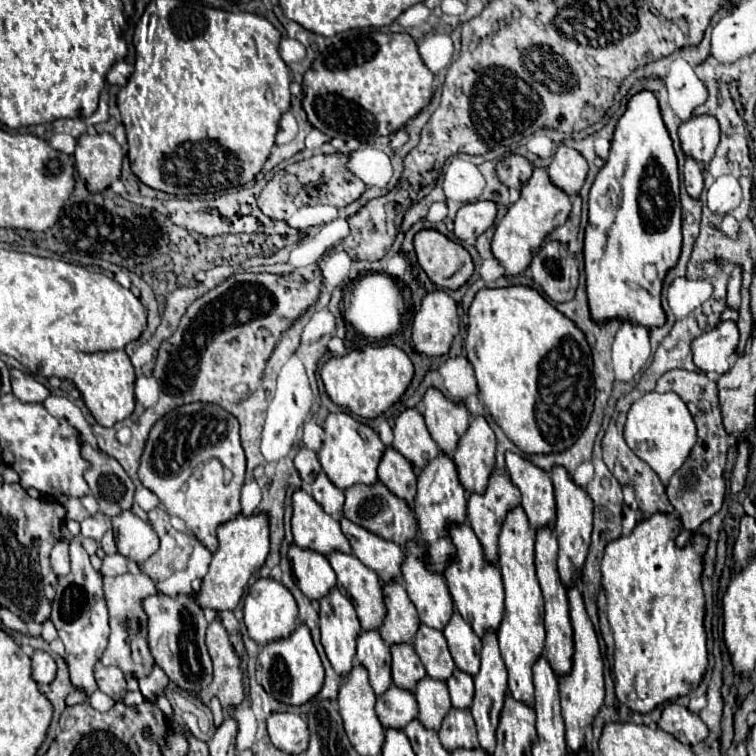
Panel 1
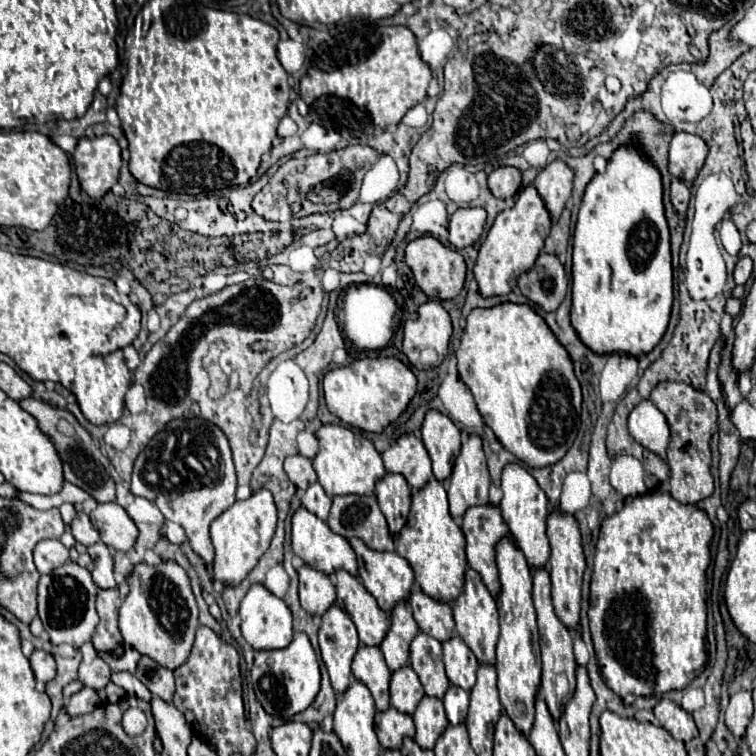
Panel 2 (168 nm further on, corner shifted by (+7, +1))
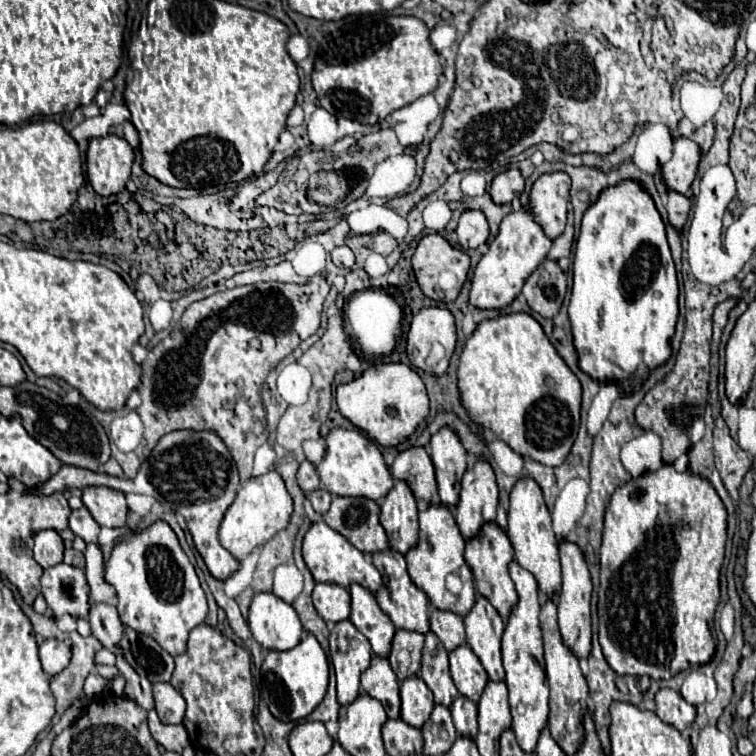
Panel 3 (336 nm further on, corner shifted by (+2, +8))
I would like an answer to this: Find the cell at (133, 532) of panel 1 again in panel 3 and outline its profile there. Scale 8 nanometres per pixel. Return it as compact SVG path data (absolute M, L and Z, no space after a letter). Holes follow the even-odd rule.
M91 486L83 488L83 504L99 526L125 528L127 526L127 504L125 496L113 488Z

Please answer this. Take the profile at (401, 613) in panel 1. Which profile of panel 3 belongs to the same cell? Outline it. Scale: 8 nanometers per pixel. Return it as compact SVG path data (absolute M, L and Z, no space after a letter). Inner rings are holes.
M409 630L395 632L389 662L393 672L399 676L399 680L405 680L407 676L413 676L419 672L423 638L425 636L421 632L409 632Z

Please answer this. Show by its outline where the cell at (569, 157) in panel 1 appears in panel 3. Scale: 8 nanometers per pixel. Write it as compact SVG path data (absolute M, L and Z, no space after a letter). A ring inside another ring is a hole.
M565 172L543 174L533 184L529 208L551 240L565 230L569 190L571 180Z

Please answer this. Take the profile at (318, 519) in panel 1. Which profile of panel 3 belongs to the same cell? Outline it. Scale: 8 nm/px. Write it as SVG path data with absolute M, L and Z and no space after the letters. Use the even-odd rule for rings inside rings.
M323 520L313 522L311 528L305 532L303 560L305 560L307 568L311 570L313 578L319 582L331 582L331 584L339 584L345 588L349 584L357 582L371 592L377 592L381 588L381 574L377 572L377 568L365 560L365 554L361 550L357 550L353 544L349 544L349 540L343 534L339 534L337 530L331 530Z

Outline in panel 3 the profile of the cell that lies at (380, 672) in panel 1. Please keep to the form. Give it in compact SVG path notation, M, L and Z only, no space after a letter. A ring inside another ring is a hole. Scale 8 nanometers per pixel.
M373 654L369 668L361 674L361 686L383 704L389 718L399 718L399 678L387 658Z

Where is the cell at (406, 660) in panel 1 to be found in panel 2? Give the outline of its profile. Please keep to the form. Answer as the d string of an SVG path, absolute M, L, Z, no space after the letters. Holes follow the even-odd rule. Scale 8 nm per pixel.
M410 665L392 673L390 705L394 709L398 709L400 713L406 713L406 715L412 715L422 697L424 697L424 689L420 685L418 675L412 671Z

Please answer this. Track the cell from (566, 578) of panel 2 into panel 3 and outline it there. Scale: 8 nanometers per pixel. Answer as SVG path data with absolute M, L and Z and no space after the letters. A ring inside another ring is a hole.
M561 540L559 542L559 556L561 556L561 568L563 568L563 582L561 592L557 598L559 606L559 630L563 634L563 642L579 656L587 658L591 650L591 614L589 614L589 600L591 600L591 574L589 566L585 562L585 554L575 542Z

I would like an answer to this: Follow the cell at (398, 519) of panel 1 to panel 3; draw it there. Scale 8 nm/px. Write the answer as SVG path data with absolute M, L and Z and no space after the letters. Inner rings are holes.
M335 496L325 514L325 522L361 552L379 552L389 548L389 538L379 522L379 514L381 508L375 500Z

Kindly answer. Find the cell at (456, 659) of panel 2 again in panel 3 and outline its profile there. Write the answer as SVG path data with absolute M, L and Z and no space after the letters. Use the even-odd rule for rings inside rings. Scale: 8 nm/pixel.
M461 644L449 652L449 664L451 664L451 678L459 694L477 702L489 680L477 654L469 648L469 644Z

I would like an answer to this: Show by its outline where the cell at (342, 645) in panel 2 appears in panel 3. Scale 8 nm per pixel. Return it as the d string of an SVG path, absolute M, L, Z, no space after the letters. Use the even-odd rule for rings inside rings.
M347 618L333 626L329 652L337 676L337 700L341 706L347 706L359 696L359 676L371 662L369 640Z

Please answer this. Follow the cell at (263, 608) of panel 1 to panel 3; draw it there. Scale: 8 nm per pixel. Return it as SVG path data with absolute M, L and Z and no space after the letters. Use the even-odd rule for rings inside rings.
M259 592L249 606L249 628L267 650L289 650L303 638L303 626L295 608L273 592Z

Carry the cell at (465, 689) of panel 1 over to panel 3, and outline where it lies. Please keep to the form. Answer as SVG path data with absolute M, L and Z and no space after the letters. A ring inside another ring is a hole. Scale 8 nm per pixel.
M457 696L457 700L451 706L451 716L455 722L455 728L463 736L475 738L477 734L477 706L473 700L465 696Z

